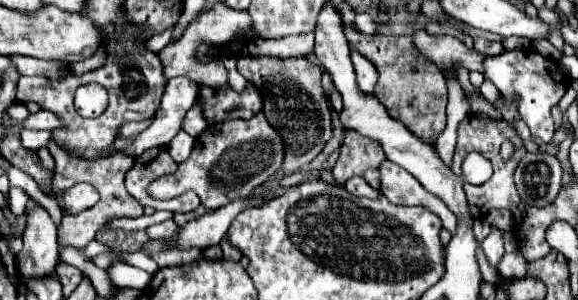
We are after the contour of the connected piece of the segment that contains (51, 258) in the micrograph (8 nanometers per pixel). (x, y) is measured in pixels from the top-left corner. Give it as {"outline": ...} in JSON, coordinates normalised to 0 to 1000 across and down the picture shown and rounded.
{"outline":[[[59,667],[45,687],[48,753],[42,767],[42,827],[28,860],[31,907],[42,940],[59,927],[87,927],[100,880],[97,753],[83,707]]]}

